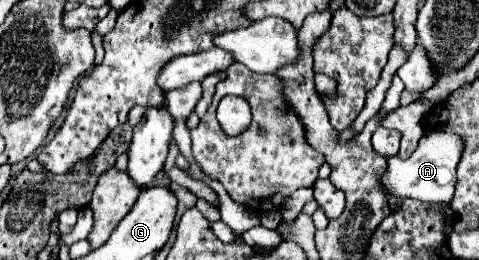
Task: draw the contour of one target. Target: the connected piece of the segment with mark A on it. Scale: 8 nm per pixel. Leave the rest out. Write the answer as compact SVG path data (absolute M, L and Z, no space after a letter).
M431 130L423 134L417 150L401 160L397 156L387 160L387 170L381 174L381 188L399 200L413 198L427 204L451 204L455 194L455 170L463 152L463 142L457 134L449 134L443 130Z

